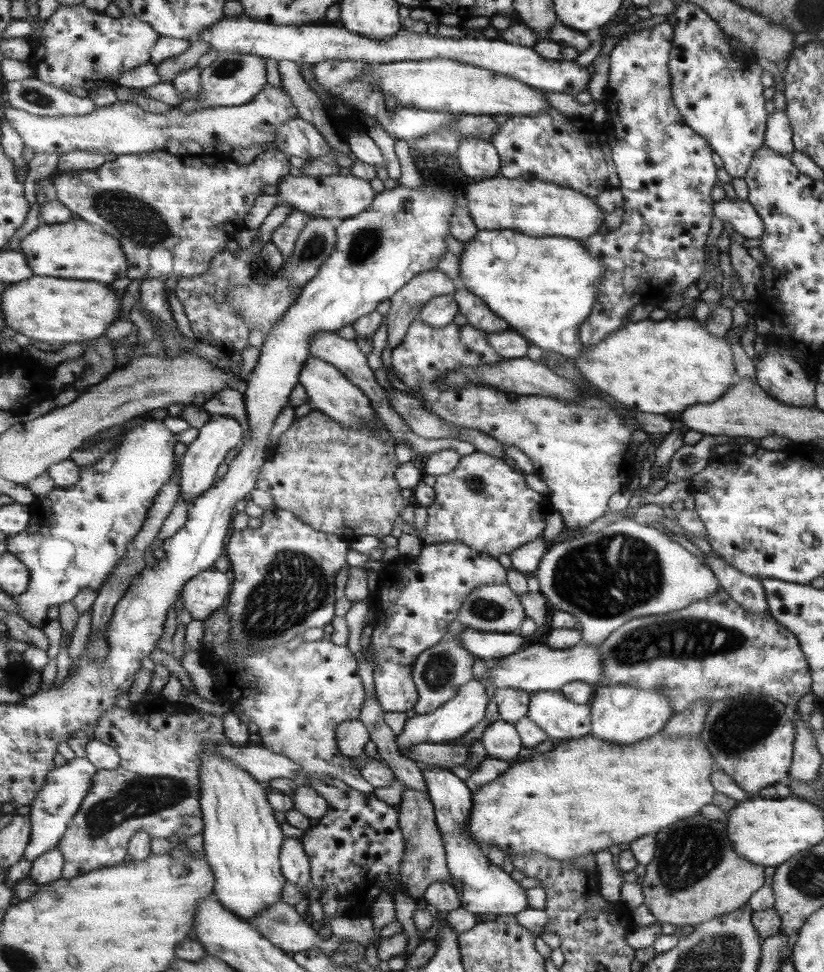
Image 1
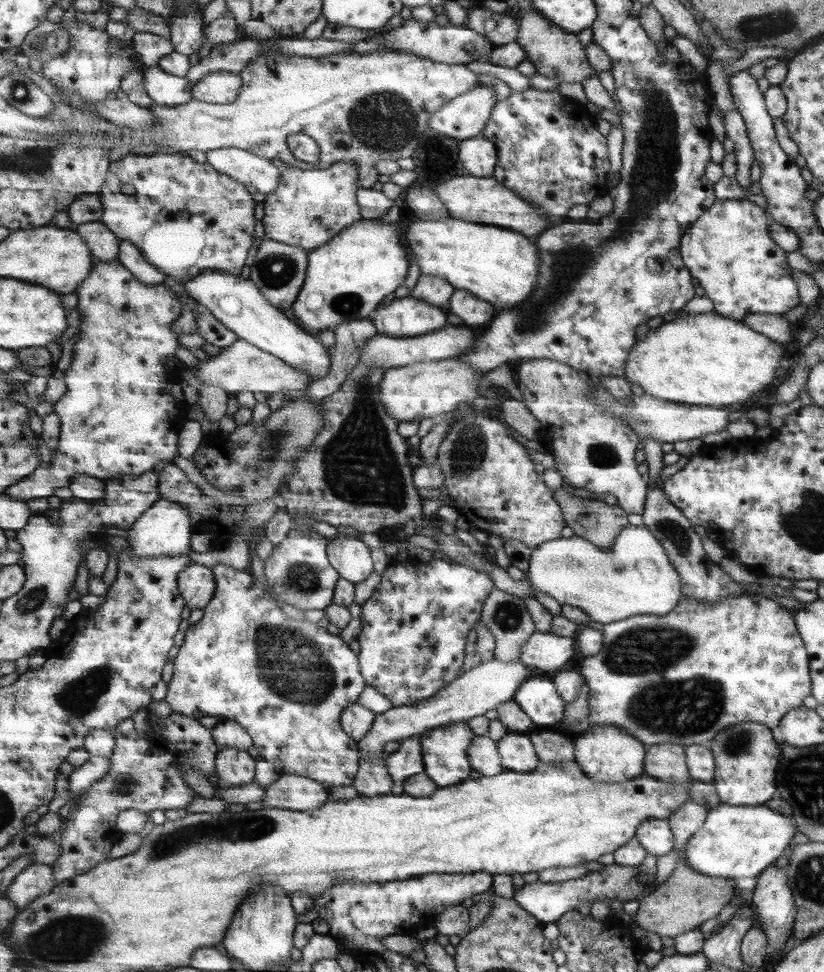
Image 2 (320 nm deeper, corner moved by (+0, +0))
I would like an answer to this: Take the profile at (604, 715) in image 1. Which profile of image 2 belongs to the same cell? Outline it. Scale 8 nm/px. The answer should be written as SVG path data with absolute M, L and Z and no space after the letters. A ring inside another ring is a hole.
M594 726L578 734L574 745L576 764L594 782L623 782L645 771L645 746L620 728Z

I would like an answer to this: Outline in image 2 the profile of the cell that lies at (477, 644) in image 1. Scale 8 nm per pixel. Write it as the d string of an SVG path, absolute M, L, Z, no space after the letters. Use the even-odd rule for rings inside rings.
M537 630L524 646L520 662L542 674L555 672L561 670L571 660L575 652L574 645L574 639Z

